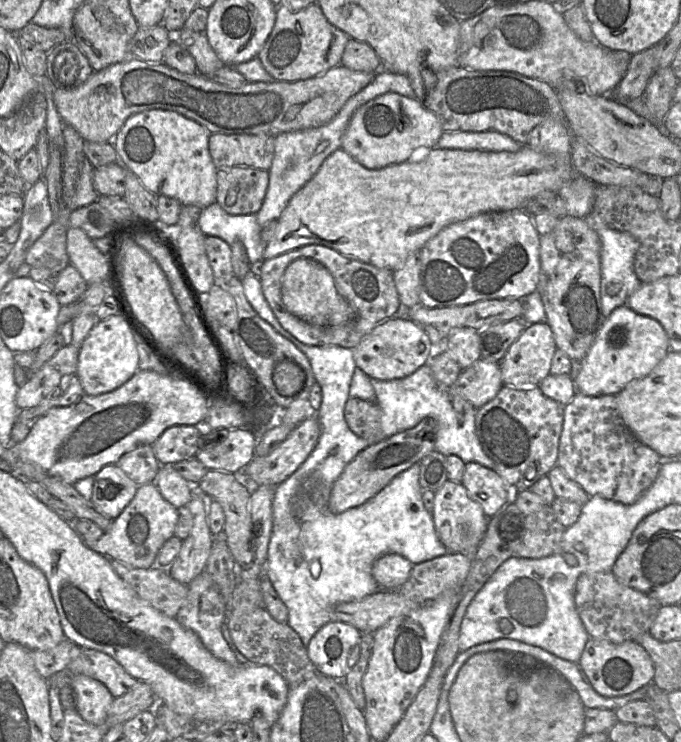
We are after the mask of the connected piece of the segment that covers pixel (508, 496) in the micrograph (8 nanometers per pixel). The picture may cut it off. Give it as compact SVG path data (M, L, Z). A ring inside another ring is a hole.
M476 462L465 465L460 483L470 497L481 505L488 518L493 517L503 506L511 502L515 494L495 471Z

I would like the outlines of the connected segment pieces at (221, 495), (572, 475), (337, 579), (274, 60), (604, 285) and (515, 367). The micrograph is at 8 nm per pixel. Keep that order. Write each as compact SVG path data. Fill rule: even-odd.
M209 470L197 485L193 485L196 491L204 494L210 499L217 501L223 508L225 515L225 525L223 538L226 540L229 550L234 557L239 568L248 566L254 559L251 548L253 536L253 523L249 510L250 490L240 483L234 473Z
M577 392L564 406L564 422L558 449L558 463L564 473L590 496L601 496L624 505L634 504L658 476L663 459L640 442L625 425L615 395L587 396Z
M249 272L242 280L242 285L247 300L259 316L307 356L316 383L321 386L322 390L321 406L314 413L321 426L321 434L317 445L301 466L291 476L277 485L274 490L272 502L273 527L265 567L265 577L271 582L277 595L288 609L286 624L299 635L303 645L307 647L313 636L324 625L331 622L334 606L339 603L361 600L380 589L372 575L373 564L379 557L394 553L405 557L413 565L416 565L444 556L448 553L448 550L436 533L432 514L424 507L422 501L423 489L419 483L419 463L415 463L399 474L382 491L363 505L348 509L341 514L333 514L329 511L328 504L333 485L345 467L359 452L386 439L382 432L379 436L369 439L355 436L344 417L345 404L350 397L376 402L371 379L356 367L353 350L341 346L306 345L286 331L265 299L257 275Z
M283 2L277 7L274 27L257 58L274 80L306 80L340 65L349 40L350 37L345 32L327 20L318 3L292 11Z
M589 213L583 218L587 224L598 234L601 241L600 264L601 264L601 305L605 318L609 317L612 311L626 305L628 298L643 284L637 277L634 270L634 261L639 249L639 242L631 234L614 230L605 225L594 213ZM610 284L621 286L619 292L612 296L607 292Z
M546 322L528 324L499 362L503 384L513 387L539 386L542 380L550 374L552 358L556 350L552 330Z

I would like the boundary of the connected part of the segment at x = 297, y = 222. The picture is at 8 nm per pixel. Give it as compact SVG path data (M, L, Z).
M523 145L517 152L489 152L434 147L427 153L424 159L420 161L408 160L381 169L368 169L344 149L339 148L325 159L315 175L291 198L278 219L278 226L274 238L266 244L263 252L263 259L269 260L305 245L315 244L334 249L348 258L371 264L381 269L395 271L405 263L411 254L421 250L431 238L448 225L464 221L481 213L524 209L529 199L542 191L558 192L560 188L569 182L575 175L579 174L574 170L571 157L557 157L545 154L532 149L528 145Z

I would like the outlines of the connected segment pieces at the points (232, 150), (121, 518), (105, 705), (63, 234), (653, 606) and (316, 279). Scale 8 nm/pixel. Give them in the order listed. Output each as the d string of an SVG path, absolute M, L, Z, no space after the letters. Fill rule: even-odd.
M212 133L208 146L217 169L251 167L268 171L274 157L272 136Z
M155 483L138 486L136 494L104 534L94 542L84 542L92 550L134 568L151 568L163 544L172 536L179 509L163 498Z
M82 674L70 676L70 684L80 716L88 723L102 725L114 699L108 688L99 680Z
M54 221L33 243L25 262L31 267L44 267L59 273L70 264L67 253L68 227Z
M611 572L585 573L577 579L574 603L590 638L620 644L649 633L662 605L647 595L620 584Z
M299 258L286 268L281 281L281 297L289 312L313 325L341 325L348 322L354 313L350 304L338 293L328 269L307 258Z

